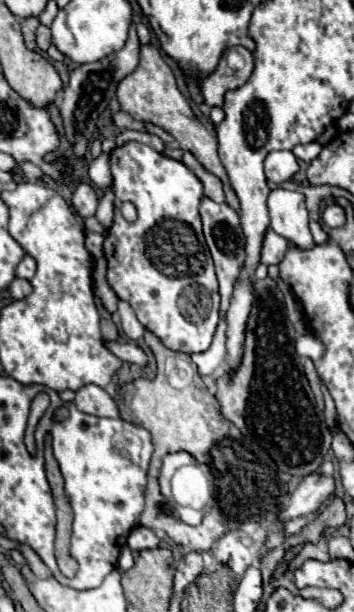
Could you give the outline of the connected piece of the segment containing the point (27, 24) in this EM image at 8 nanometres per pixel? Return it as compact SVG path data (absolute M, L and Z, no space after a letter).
M27 17L21 21L21 33L25 37L25 45L29 49L35 49L35 29L39 27L39 19L37 17Z

